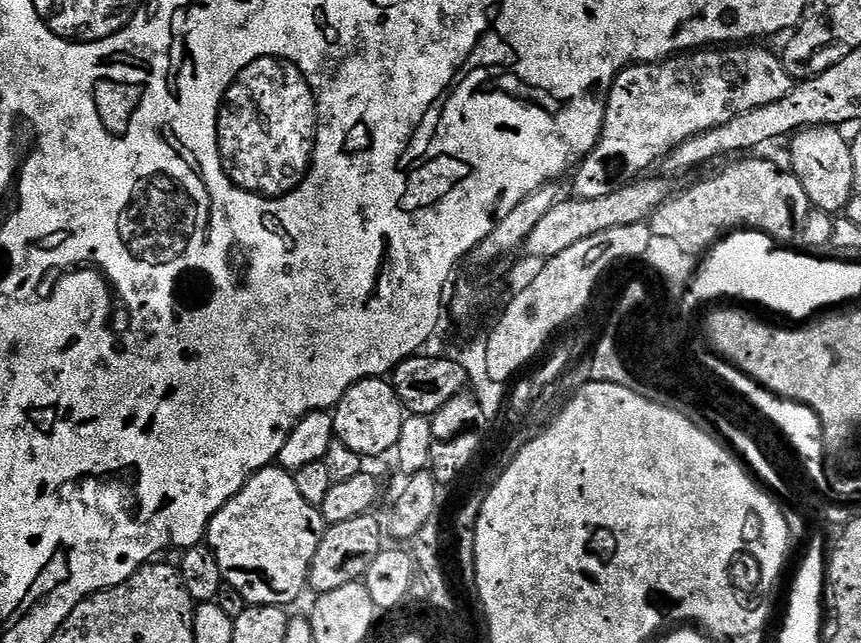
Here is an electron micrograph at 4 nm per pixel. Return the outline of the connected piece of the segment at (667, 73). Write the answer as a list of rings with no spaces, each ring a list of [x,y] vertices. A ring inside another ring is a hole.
[[[629,65],[616,76],[606,94],[606,110],[602,122],[600,138],[592,152],[583,162],[574,182],[577,199],[596,199],[604,197],[615,190],[616,176],[628,175],[632,178],[641,175],[648,166],[662,156],[669,157],[678,145],[684,144],[693,137],[703,133],[704,122],[696,122],[696,114],[692,114],[692,106],[680,106],[680,90],[674,86],[672,68],[664,70],[647,70],[645,65]]]

